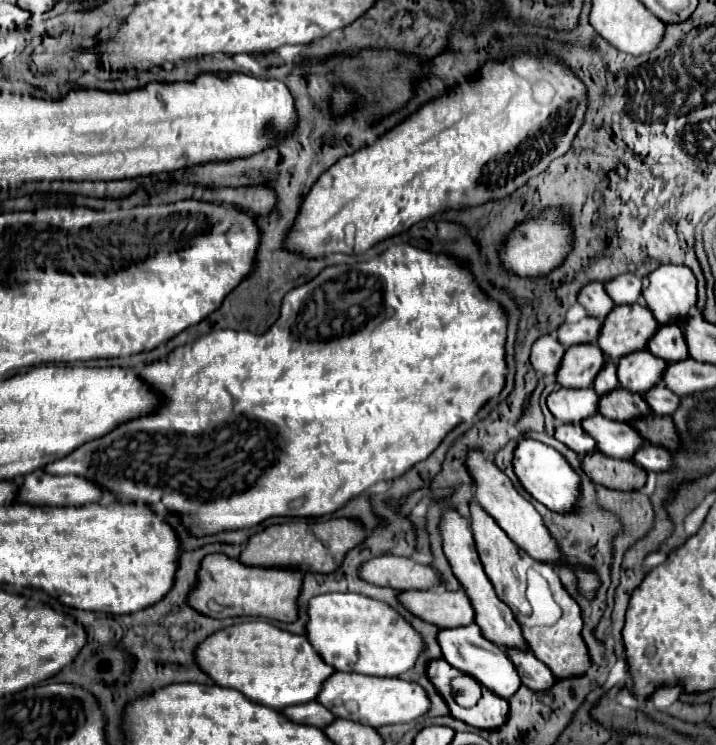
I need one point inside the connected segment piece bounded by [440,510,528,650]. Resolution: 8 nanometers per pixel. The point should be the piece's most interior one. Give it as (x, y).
(496, 621)

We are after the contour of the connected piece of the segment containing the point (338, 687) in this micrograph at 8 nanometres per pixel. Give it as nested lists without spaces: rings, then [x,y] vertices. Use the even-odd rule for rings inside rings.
[[[334,672],[328,682],[324,682],[324,688],[316,700],[324,702],[324,706],[328,706],[328,710],[332,710],[338,718],[362,722],[374,728],[416,720],[432,706],[426,690],[416,682],[406,682],[402,678],[368,676],[358,672]]]

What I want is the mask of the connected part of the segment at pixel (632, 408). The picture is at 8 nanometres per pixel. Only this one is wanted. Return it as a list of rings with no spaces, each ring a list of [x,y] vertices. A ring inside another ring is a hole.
[[[620,388],[608,394],[608,398],[600,398],[600,414],[610,420],[632,422],[650,416],[652,408],[640,394],[628,394],[628,390]]]

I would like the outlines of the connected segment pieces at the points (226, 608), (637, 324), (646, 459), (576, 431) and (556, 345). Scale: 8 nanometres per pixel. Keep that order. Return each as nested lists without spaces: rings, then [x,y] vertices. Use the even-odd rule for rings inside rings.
[[[210,554],[202,560],[198,572],[198,586],[190,592],[188,604],[198,612],[212,618],[234,618],[234,616],[264,616],[278,622],[298,620],[298,596],[304,580],[302,568],[280,568],[280,566],[246,566],[226,554]]]
[[[644,304],[616,306],[616,310],[604,318],[598,344],[606,358],[612,358],[616,364],[626,354],[646,350],[658,328],[660,324]]]
[[[652,444],[640,448],[634,454],[634,460],[642,468],[646,468],[648,472],[668,472],[672,468],[672,464],[674,464],[674,458],[672,458],[672,454],[668,450],[660,448],[660,446],[652,446]]]
[[[560,424],[556,428],[556,440],[566,444],[568,448],[572,448],[580,456],[596,450],[594,438],[580,424]]]
[[[542,336],[532,346],[530,362],[534,370],[540,372],[542,376],[556,376],[564,352],[566,348],[560,346],[560,342],[554,336]]]

